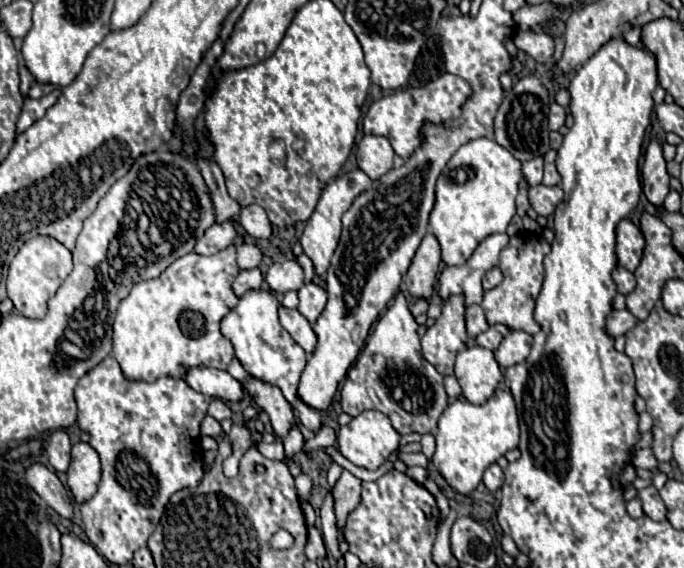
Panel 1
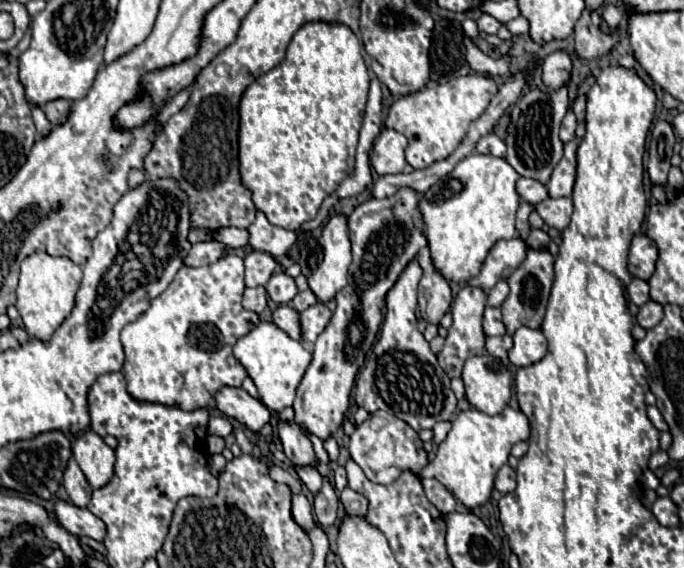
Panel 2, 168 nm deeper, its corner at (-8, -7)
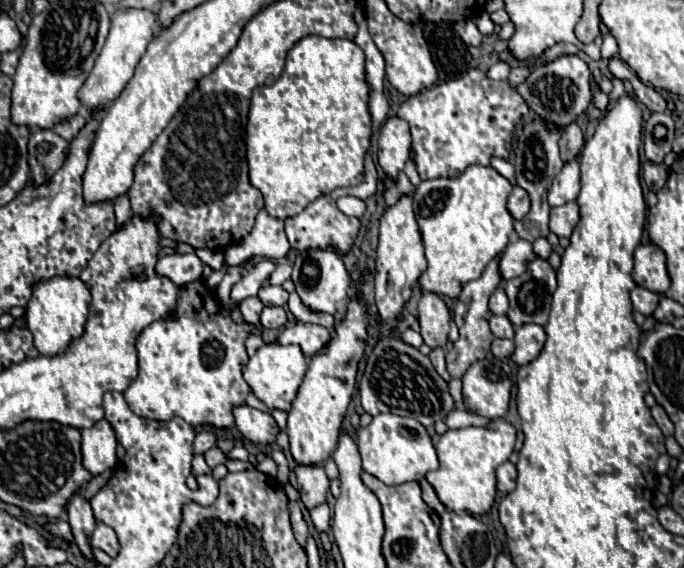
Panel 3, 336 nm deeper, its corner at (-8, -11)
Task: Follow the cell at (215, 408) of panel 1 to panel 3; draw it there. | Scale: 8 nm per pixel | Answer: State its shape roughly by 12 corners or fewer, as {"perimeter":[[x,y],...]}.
{"perimeter":[[200,431],[194,453],[206,453],[216,445],[212,431]]}

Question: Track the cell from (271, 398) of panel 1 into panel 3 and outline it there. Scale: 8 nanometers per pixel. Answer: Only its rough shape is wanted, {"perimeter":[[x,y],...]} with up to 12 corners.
{"perimeter":[[294,465],[306,509],[326,501],[328,477],[322,465]]}

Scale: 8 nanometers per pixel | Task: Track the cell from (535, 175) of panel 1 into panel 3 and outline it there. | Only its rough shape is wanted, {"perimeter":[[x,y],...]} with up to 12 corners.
{"perimeter":[[514,187],[508,211],[522,219],[530,211],[530,197],[522,187]]}

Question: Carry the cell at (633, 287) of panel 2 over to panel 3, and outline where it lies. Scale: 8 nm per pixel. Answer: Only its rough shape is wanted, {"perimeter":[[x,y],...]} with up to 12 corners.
{"perimeter":[[634,287],[630,291],[634,309],[648,317],[660,295]]}

